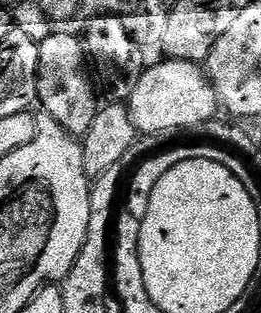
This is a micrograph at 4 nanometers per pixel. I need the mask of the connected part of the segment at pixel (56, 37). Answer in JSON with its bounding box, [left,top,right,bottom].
[37,31,100,137]

